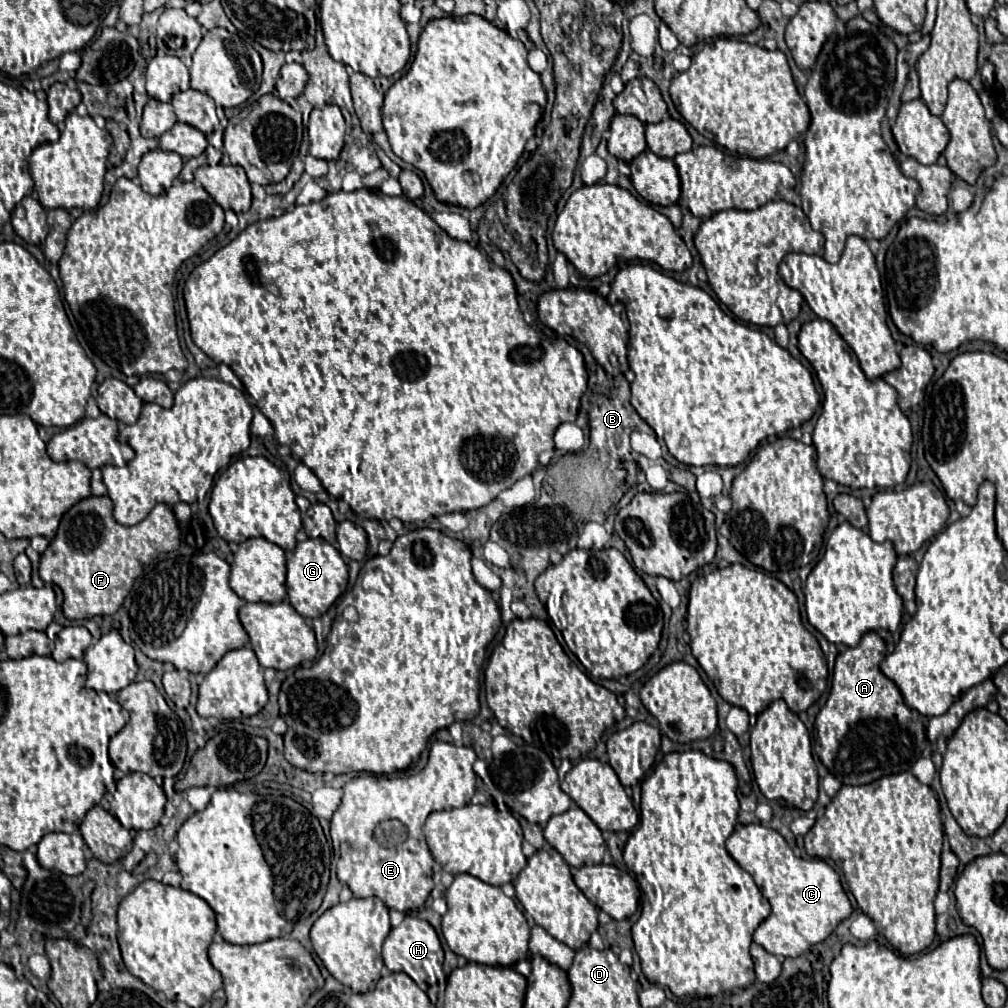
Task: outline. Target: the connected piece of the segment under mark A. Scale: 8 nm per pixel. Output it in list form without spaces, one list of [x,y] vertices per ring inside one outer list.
[[[875,631],[865,633],[855,647],[847,647],[845,653],[839,653],[835,661],[829,699],[815,719],[819,743],[817,755],[821,763],[829,769],[829,773],[843,785],[869,785],[885,775],[909,771],[913,763],[921,757],[921,747],[925,745],[923,721],[915,711],[911,711],[905,705],[895,683],[887,679],[879,669],[885,657],[887,657],[885,643]]]

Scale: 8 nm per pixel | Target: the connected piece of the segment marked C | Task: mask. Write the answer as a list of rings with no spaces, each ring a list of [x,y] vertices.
[[[751,823],[739,827],[729,839],[727,839],[727,851],[729,855],[753,877],[759,891],[767,897],[771,903],[771,915],[757,927],[753,933],[753,941],[761,945],[765,951],[777,957],[799,957],[801,953],[809,951],[815,943],[827,939],[831,931],[851,915],[851,901],[847,893],[841,887],[839,875],[821,859],[799,859],[793,855],[791,847],[785,843],[785,839],[771,827]]]

